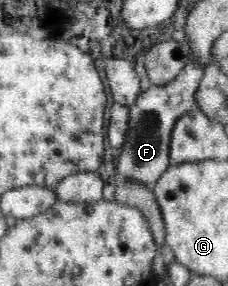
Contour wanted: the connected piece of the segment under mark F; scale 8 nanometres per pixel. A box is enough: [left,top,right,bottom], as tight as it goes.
[114,60,206,187]

